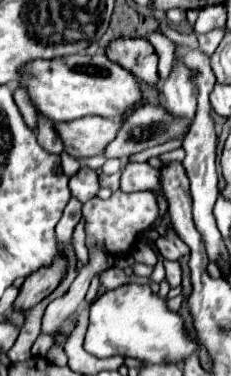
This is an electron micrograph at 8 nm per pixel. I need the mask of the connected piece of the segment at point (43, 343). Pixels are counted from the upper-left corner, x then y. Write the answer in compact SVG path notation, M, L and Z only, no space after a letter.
M40 334L34 342L31 352L34 356L46 357L49 348L54 344L52 335Z

